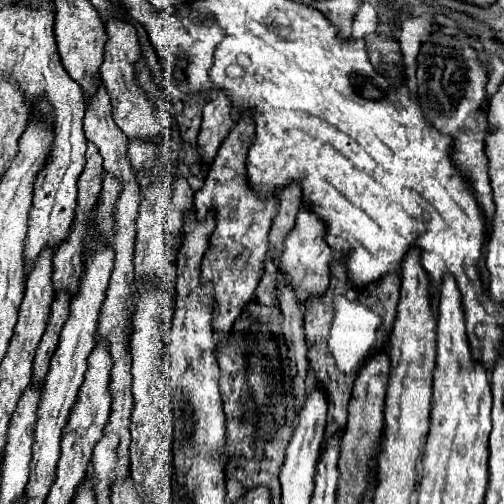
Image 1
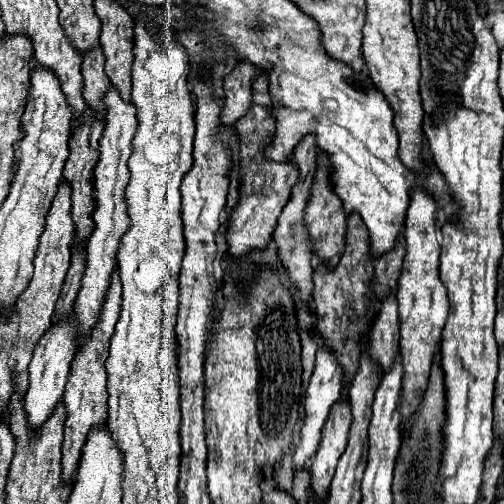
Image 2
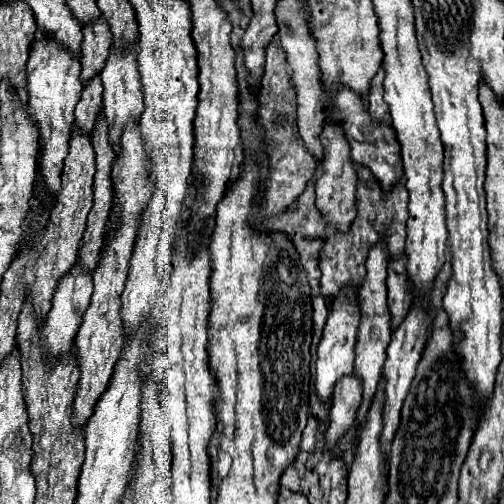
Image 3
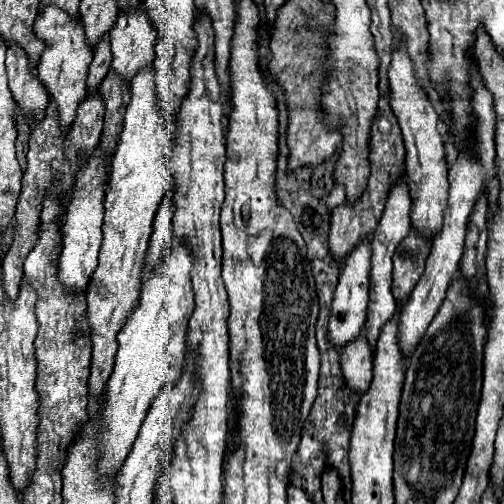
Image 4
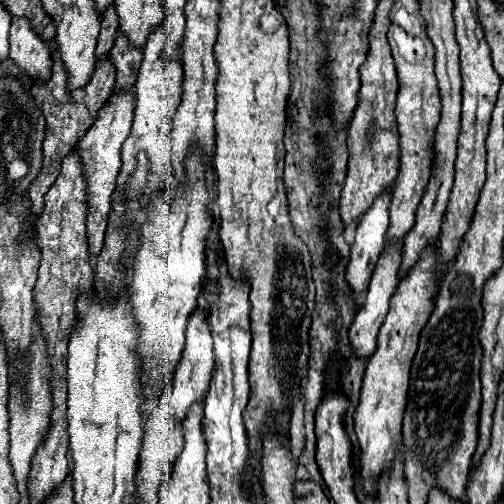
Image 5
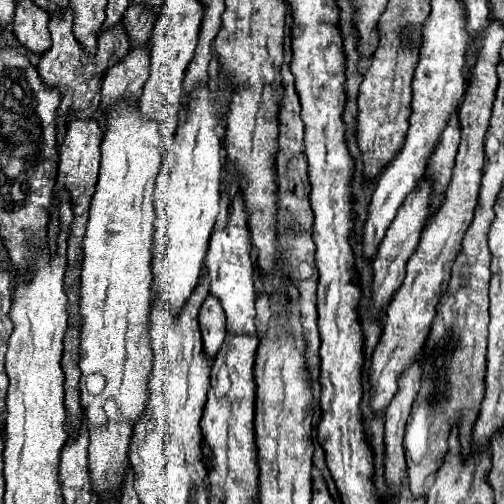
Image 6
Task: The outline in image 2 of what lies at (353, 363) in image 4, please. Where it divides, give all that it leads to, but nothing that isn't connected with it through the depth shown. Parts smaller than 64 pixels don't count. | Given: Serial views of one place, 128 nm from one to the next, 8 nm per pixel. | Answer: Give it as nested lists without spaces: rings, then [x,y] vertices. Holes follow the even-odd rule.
[[[340,398],[332,410],[330,416],[322,428],[322,440],[318,446],[318,452],[312,460],[310,472],[312,472],[312,490],[316,492],[318,498],[328,498],[328,484],[334,476],[336,462],[340,460],[348,432],[352,424],[352,408],[348,398]]]

